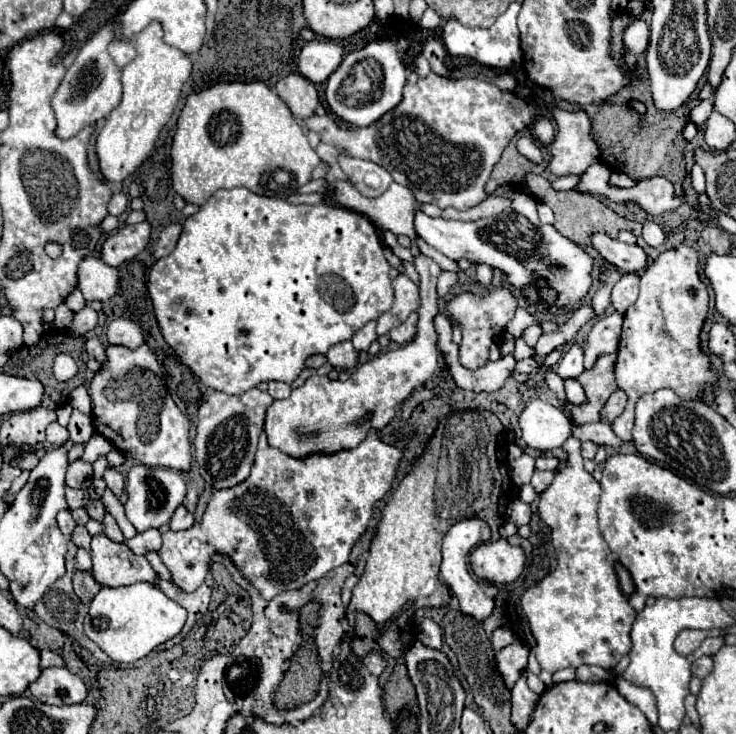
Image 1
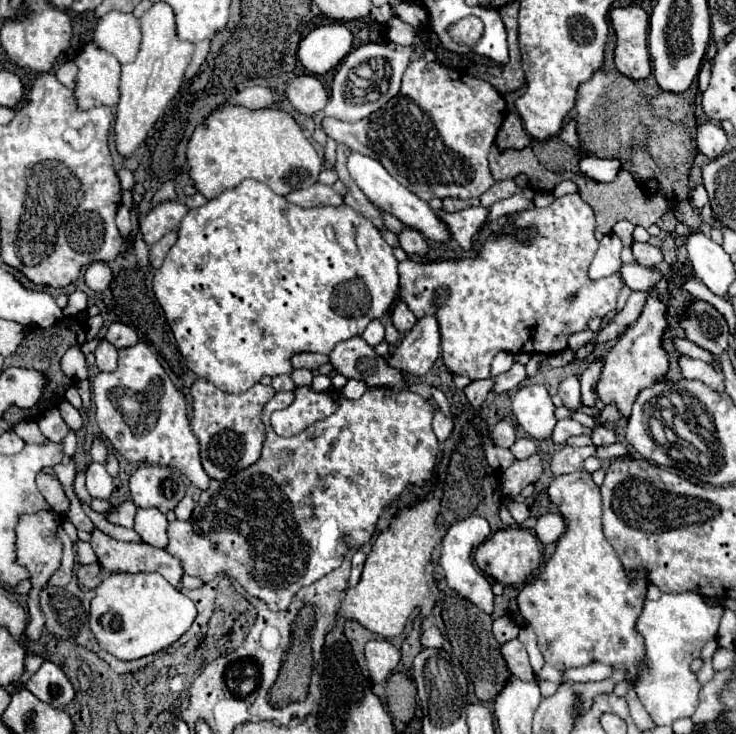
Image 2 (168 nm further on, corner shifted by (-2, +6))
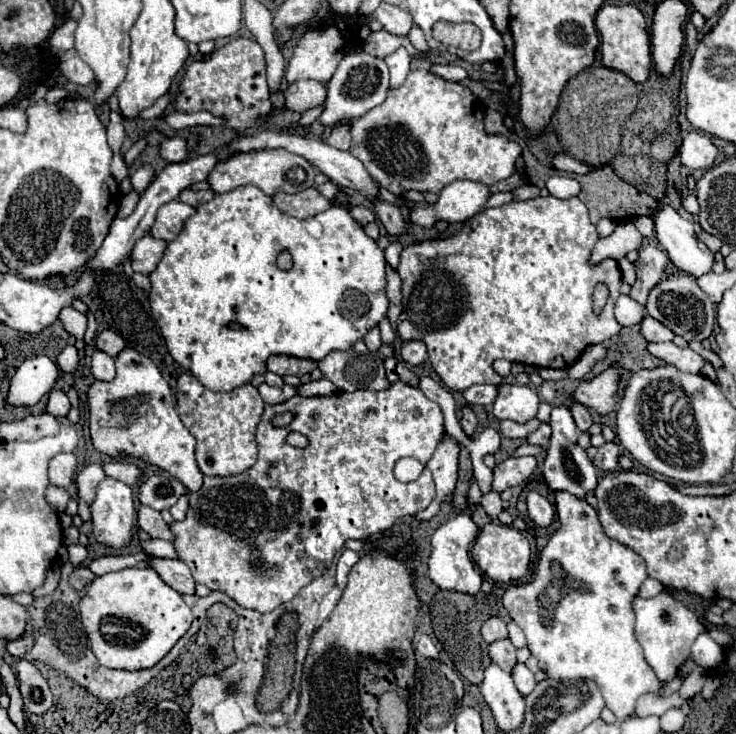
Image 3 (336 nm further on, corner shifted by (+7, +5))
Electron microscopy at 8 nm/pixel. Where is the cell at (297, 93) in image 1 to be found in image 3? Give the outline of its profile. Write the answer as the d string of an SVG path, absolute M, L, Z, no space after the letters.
M298 80L298 82L288 84L284 98L286 98L286 108L302 114L310 108L324 104L326 86L318 80Z

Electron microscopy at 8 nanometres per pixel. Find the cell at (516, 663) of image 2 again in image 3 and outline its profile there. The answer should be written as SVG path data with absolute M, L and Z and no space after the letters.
M496 640L490 644L490 658L504 670L510 672L516 664L516 648L510 640Z

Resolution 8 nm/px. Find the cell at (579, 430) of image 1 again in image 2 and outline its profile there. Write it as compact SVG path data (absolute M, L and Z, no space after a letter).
M561 419L561 421L557 421L551 439L555 443L565 443L565 439L571 435L591 435L591 433L593 433L591 427L585 427L573 419Z

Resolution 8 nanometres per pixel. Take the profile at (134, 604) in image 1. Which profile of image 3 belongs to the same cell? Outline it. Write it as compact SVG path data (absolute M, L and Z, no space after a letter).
M124 568L94 578L88 594L80 600L80 618L90 638L94 656L102 666L112 670L146 670L156 666L188 632L192 624L192 610L184 604L182 596L158 576L154 568Z

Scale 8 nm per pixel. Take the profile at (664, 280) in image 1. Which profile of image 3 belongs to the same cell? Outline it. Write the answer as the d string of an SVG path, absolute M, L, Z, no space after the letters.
M608 368L600 376L580 382L580 386L572 392L572 400L596 410L598 414L610 414L618 406L618 378L618 370Z

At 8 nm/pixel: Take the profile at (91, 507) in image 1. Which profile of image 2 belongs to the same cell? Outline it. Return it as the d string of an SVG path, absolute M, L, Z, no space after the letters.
M95 529L91 547L99 557L99 565L109 573L145 573L157 571L171 585L179 585L183 569L181 563L163 549L147 543L125 543Z

